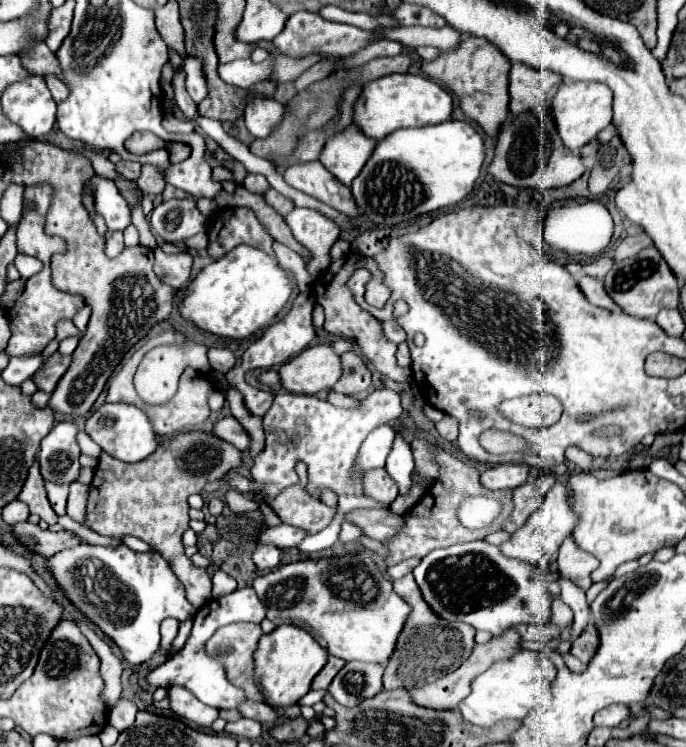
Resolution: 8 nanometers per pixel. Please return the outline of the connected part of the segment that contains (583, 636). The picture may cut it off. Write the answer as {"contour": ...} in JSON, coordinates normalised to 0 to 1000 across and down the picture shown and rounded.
{"contour":[[[859,835],[838,857],[835,857],[835,865],[832,865],[832,876],[838,881],[844,881],[850,889],[859,889],[862,881],[867,878],[873,867],[873,846],[870,846],[870,838],[867,835]]]}

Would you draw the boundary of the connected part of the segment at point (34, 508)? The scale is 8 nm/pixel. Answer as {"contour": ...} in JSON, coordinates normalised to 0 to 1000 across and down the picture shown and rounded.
{"contour":[[[54,616],[42,627],[42,637],[39,637],[39,645],[36,645],[36,651],[34,651],[31,661],[28,661],[28,669],[36,672],[48,688],[57,688],[60,696],[66,696],[69,701],[83,699],[83,688],[77,685],[77,680],[74,680],[74,675],[69,669],[66,643],[57,635],[57,618]]]}

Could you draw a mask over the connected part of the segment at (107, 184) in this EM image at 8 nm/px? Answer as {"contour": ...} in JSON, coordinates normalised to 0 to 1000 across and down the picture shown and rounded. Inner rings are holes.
{"contour":[[[136,236],[127,244],[138,254],[138,281],[150,286],[159,308],[182,308],[191,300],[188,273],[165,241]]]}

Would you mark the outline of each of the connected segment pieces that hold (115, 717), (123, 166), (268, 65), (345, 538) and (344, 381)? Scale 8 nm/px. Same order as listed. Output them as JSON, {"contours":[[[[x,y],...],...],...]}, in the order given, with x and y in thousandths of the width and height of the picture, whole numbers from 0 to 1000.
{"contours":[[[[173,937],[168,948],[159,953],[159,967],[171,977],[185,977],[188,972],[194,972],[197,956],[200,956],[200,945],[191,937]]],[[[176,214],[176,217],[171,220],[171,225],[176,228],[176,233],[182,233],[188,241],[200,241],[200,238],[203,238],[206,224],[200,217],[182,217],[182,214]]],[[[392,75],[380,86],[369,86],[363,78],[360,80],[340,80],[331,86],[316,88],[316,99],[325,110],[348,118],[360,118],[366,112],[383,110],[395,104],[395,91],[398,91],[398,78]]],[[[503,699],[494,723],[497,723],[497,726],[512,726],[512,723],[520,723],[526,715],[529,715],[529,712],[526,712],[526,707],[523,707],[520,701],[515,701],[515,699]]],[[[503,471],[497,474],[497,487],[500,487],[500,501],[494,511],[485,517],[485,522],[509,530],[529,527],[541,517],[541,495],[529,485],[529,479],[520,471]]]]}

